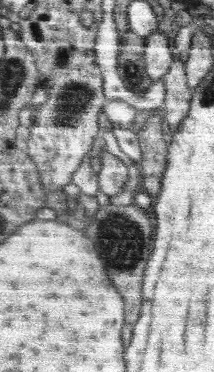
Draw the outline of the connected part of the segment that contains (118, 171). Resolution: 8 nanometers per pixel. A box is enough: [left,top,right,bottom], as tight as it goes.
[99,149,129,197]

